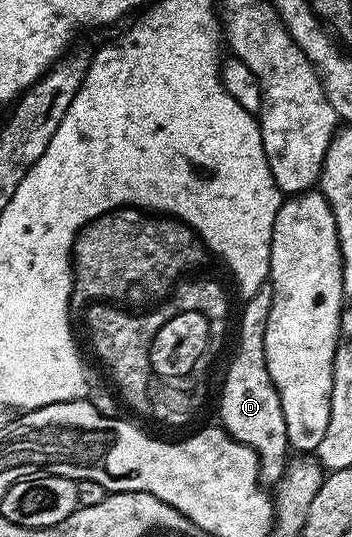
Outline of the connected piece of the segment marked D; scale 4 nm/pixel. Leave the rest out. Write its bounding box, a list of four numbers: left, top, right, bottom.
[218,285,291,484]

